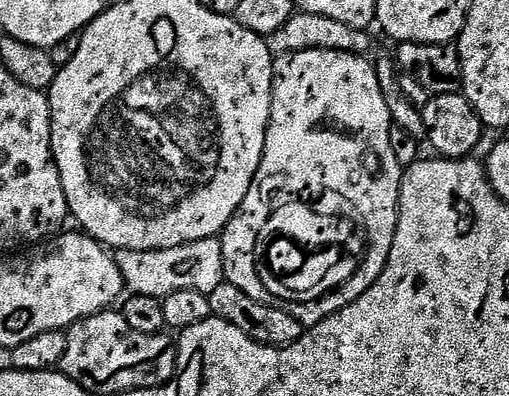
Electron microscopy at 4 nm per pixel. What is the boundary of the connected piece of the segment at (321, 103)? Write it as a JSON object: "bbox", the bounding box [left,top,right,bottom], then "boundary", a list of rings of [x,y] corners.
{"bbox":[259,49,404,327],"boundary":[[[310,49],[300,53],[285,53],[276,56],[273,61],[275,75],[271,79],[271,121],[267,125],[265,151],[259,168],[263,169],[263,173],[279,173],[279,177],[271,177],[271,181],[287,185],[287,193],[295,189],[295,197],[303,196],[303,193],[307,193],[307,197],[311,193],[315,193],[315,197],[323,197],[326,192],[333,194],[342,208],[344,205],[355,212],[356,219],[367,232],[367,254],[359,270],[344,285],[337,286],[332,293],[324,292],[316,296],[313,301],[290,306],[293,319],[305,327],[316,325],[338,309],[353,304],[357,298],[365,295],[365,291],[369,291],[369,287],[373,287],[373,283],[377,283],[389,259],[393,235],[397,231],[399,182],[403,180],[404,166],[400,165],[391,142],[393,122],[389,107],[385,107],[385,95],[375,74],[375,65],[367,60],[366,56],[357,53]]]}

